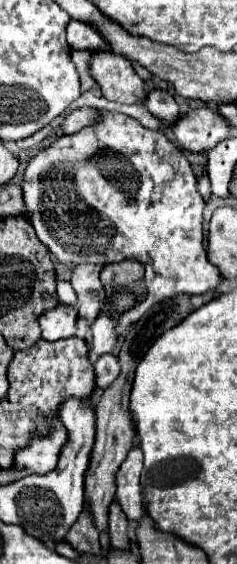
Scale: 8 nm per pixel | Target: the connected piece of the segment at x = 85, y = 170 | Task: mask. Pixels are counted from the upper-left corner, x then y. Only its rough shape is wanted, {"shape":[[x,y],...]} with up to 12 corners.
{"shape":[[99,112],[29,160],[63,264],[139,260],[147,293],[217,290],[185,154]]}

